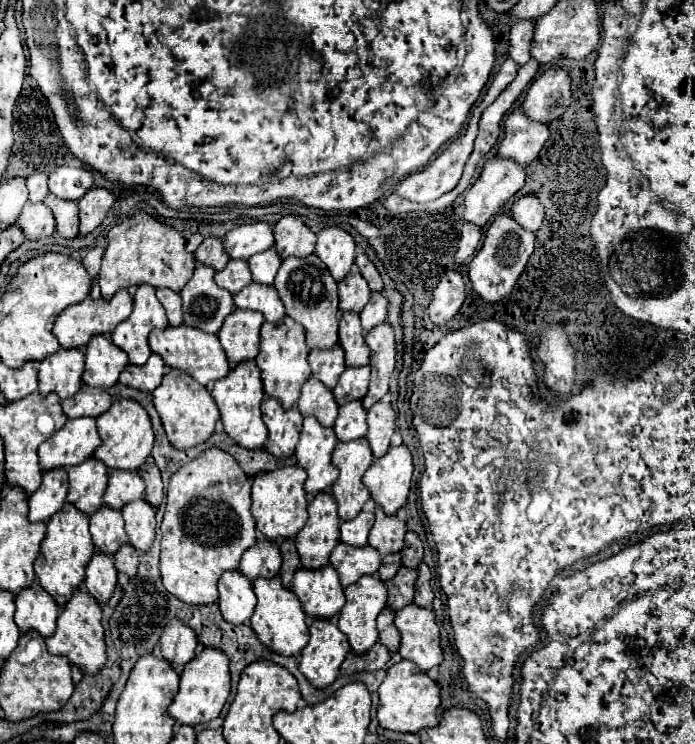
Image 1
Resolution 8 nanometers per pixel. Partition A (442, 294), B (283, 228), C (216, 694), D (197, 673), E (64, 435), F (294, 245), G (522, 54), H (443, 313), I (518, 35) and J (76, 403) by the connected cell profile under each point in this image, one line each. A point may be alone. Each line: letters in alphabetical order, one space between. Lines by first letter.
A H
B F
C D
E
G I
J

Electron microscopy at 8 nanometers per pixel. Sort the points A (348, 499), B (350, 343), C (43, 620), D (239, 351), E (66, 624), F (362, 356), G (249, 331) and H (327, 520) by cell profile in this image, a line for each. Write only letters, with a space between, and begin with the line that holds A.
A
B F
C
D G
E
H

